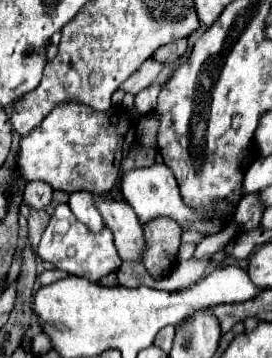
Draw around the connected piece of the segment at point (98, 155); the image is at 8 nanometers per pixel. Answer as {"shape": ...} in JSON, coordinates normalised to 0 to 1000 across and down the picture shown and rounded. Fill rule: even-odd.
{"shape":[[[224,285],[114,374],[77,385],[63,469],[99,508],[151,503],[254,542],[276,531],[393,536],[430,514],[452,391],[474,352],[467,324],[408,341],[408,313],[349,313],[290,285]]]}

